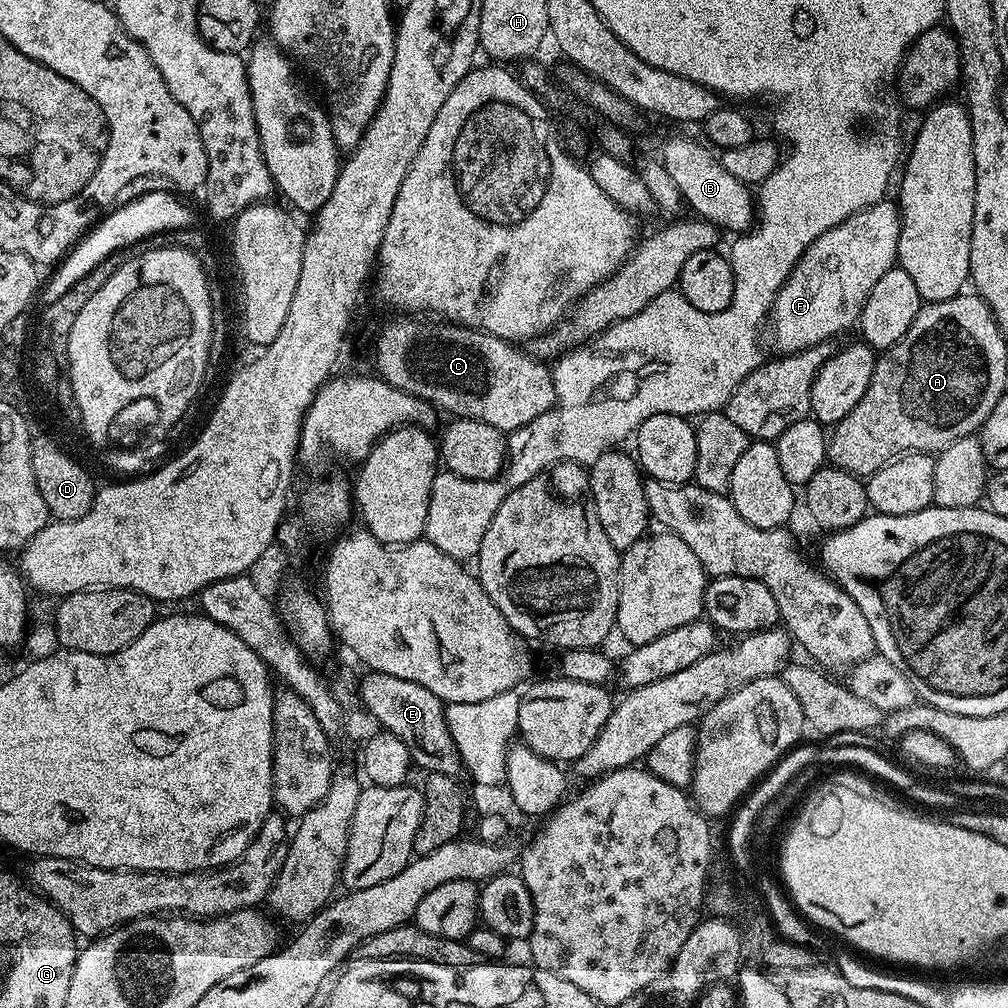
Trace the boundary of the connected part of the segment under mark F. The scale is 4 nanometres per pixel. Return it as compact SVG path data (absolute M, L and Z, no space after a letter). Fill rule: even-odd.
M885 198L861 212L856 212L826 234L822 234L804 250L802 258L794 266L772 303L770 328L772 324L772 340L776 343L777 353L802 352L831 341L831 336L846 331L851 324L853 327L859 321L866 306L866 298L870 298L870 290L874 290L878 278L882 278L882 274L886 274L886 270L890 270L897 263L900 209L890 201L891 199Z

